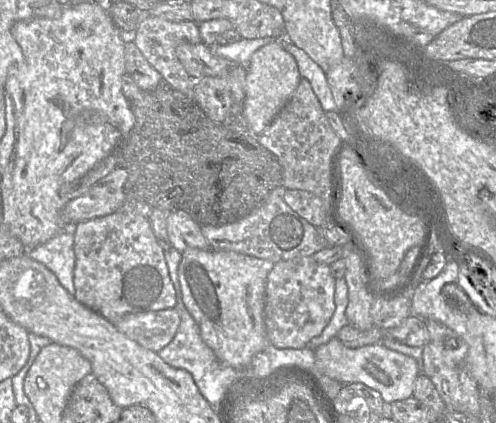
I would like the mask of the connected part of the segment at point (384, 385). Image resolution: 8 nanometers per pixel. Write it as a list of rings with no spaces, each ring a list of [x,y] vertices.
[[[337,337],[314,350],[315,373],[326,375],[342,384],[363,383],[378,391],[385,403],[405,400],[413,396],[415,380],[419,375],[417,360],[411,356],[393,351],[382,343],[346,347]]]

